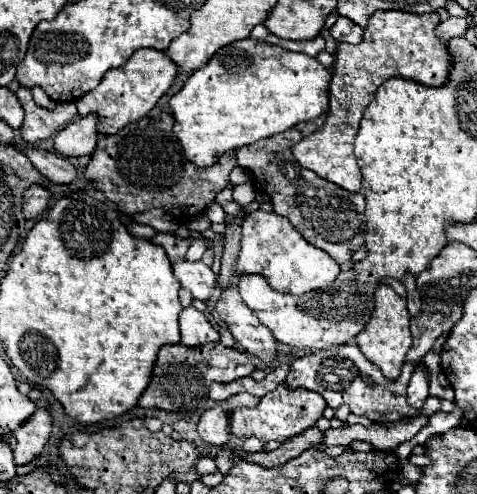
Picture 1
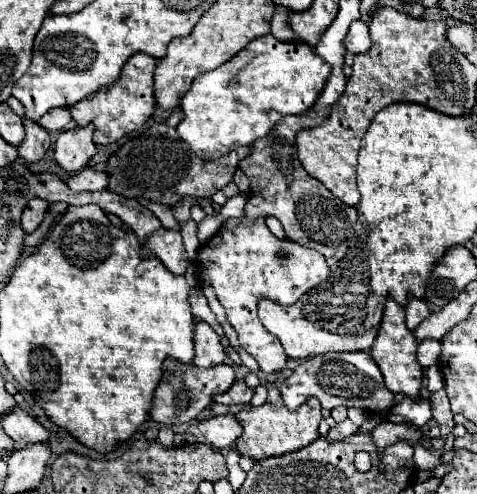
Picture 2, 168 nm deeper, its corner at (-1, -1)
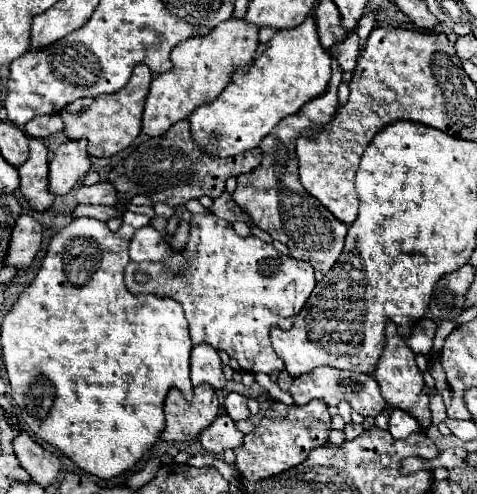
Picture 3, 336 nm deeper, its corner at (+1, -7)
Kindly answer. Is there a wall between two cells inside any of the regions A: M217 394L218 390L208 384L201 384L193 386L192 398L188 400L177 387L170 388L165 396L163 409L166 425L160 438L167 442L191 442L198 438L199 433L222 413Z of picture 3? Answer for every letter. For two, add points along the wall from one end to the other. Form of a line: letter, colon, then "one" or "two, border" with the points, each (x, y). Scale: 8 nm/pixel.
A: one

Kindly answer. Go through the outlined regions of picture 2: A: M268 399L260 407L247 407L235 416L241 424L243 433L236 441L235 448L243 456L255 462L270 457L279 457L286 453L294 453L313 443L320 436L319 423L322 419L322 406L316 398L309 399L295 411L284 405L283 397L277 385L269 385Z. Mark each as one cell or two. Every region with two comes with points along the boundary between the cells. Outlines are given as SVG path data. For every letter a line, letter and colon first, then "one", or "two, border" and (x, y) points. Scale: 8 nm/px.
A: one

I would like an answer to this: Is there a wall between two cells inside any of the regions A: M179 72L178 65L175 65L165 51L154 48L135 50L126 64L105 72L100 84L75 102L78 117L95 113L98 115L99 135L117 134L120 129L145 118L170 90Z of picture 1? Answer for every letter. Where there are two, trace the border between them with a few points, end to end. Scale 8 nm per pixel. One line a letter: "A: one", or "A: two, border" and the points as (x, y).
A: one

